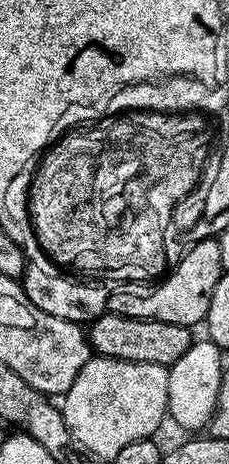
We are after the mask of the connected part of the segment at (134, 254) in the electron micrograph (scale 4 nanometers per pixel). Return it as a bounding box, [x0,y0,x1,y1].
[29,131,178,283]

